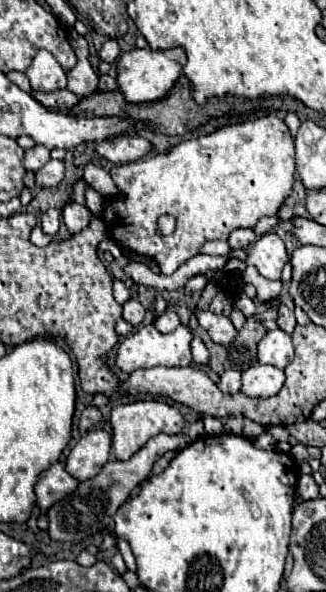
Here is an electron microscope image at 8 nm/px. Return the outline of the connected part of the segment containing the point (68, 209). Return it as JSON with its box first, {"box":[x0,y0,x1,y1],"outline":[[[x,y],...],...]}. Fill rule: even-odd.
{"box":[63,202,93,234],"outline":[[[71,202],[63,208],[63,220],[65,220],[65,226],[71,234],[77,234],[79,230],[85,230],[91,218],[93,218],[93,214],[77,202]]]}

